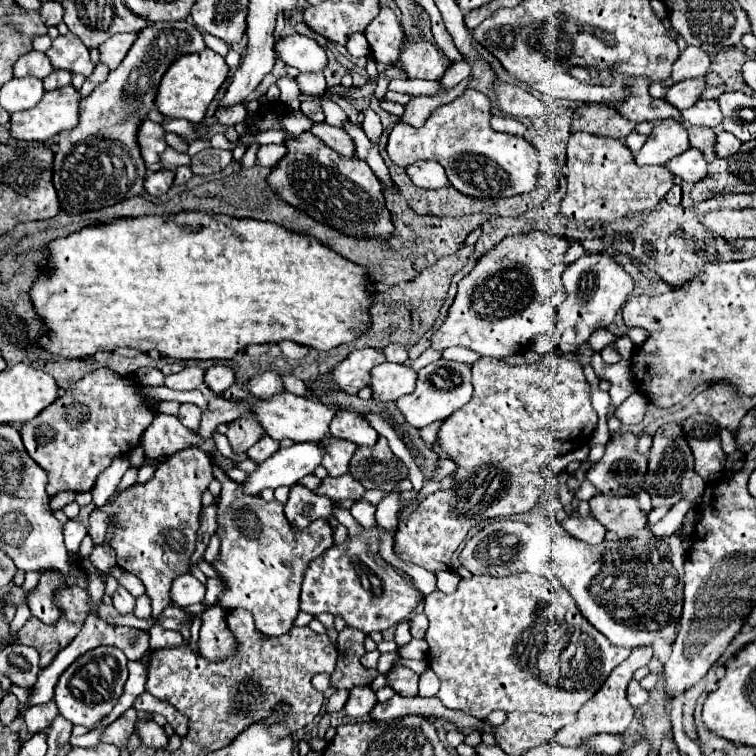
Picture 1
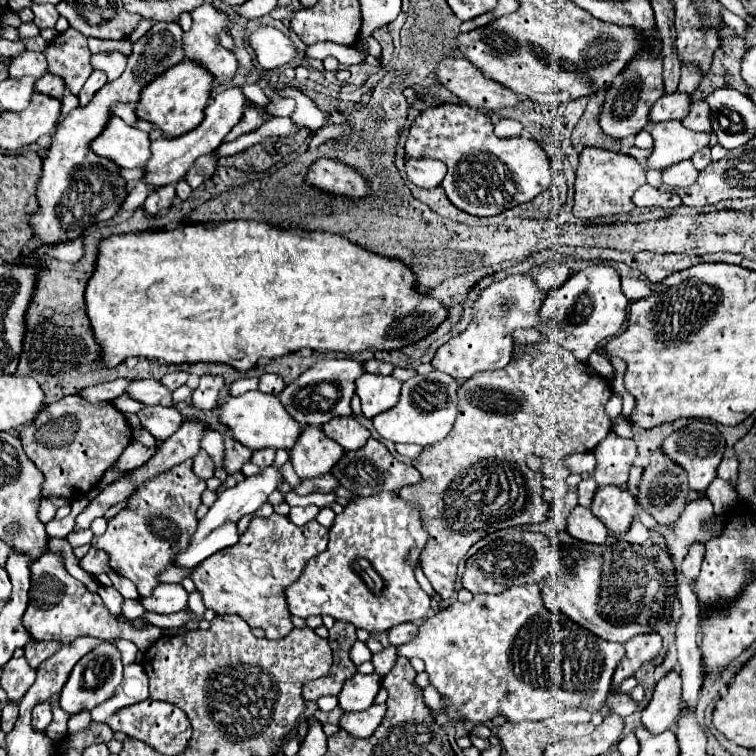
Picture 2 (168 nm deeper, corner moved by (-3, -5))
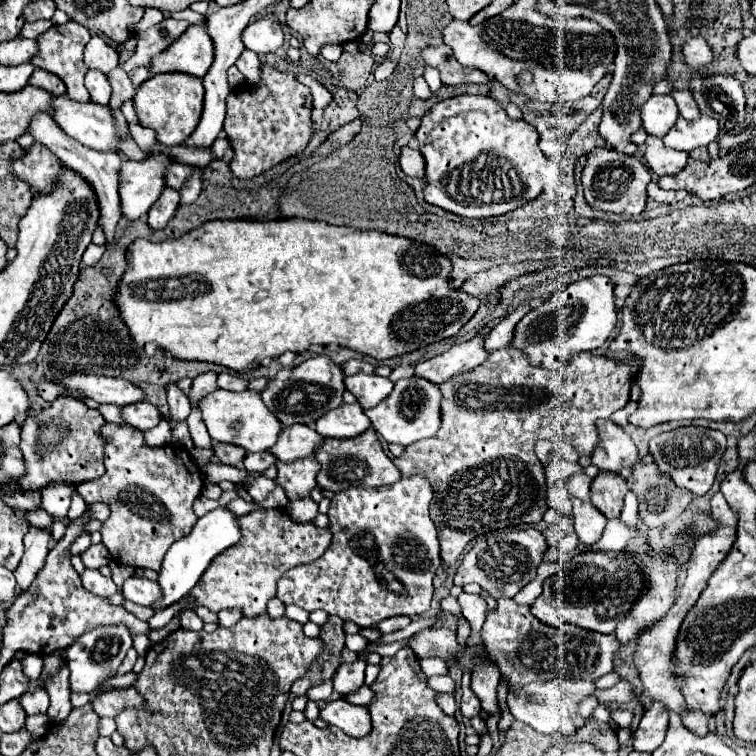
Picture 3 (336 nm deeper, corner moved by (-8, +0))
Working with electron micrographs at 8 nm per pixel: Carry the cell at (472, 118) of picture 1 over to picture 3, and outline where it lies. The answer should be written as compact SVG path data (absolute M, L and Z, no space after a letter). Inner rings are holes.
M454 96L454 98L446 98L438 104L434 104L424 116L422 116L422 122L420 122L420 128L416 130L416 138L420 142L420 152L426 160L426 190L424 190L424 200L428 204L434 204L434 206L440 206L448 212L454 212L454 214L460 214L460 216L466 216L466 218L488 218L488 216L502 216L510 210L516 210L518 206L534 200L542 188L544 188L544 176L548 172L548 158L544 156L544 152L540 150L538 146L538 132L534 130L534 126L526 124L524 120L510 120L508 114L504 112L504 108L492 100L492 98L486 98L486 96Z

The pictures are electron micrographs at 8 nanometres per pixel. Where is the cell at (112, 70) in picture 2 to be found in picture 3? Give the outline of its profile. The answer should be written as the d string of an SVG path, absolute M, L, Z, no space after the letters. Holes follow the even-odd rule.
M92 36L84 50L84 62L88 68L96 68L108 74L112 68L118 66L118 52L112 46L108 46L102 38Z

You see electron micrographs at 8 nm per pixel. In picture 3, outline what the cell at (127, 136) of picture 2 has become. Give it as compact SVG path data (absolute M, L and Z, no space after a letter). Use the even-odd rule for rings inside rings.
M54 98L54 120L62 130L78 140L80 144L98 150L98 152L120 152L122 136L116 134L116 120L110 114L110 106L94 104L94 102L76 102L70 98Z

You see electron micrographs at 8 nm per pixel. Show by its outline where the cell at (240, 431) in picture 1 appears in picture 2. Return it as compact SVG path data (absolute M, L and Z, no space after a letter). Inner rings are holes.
M223 433L223 441L225 441L225 471L227 475L233 475L241 471L241 467L251 459L253 451L237 443L229 433Z

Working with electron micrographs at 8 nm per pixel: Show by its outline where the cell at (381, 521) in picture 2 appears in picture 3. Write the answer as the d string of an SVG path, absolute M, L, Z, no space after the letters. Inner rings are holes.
M412 476L412 478L402 478L398 480L396 484L392 486L382 486L382 488L348 488L346 492L338 492L334 498L332 498L332 504L330 504L330 510L328 510L328 518L330 518L330 530L332 530L332 544L330 548L312 564L306 564L306 566L298 566L298 568L290 568L280 580L278 580L278 598L284 602L284 604L296 604L308 612L314 612L314 610L326 610L328 614L336 614L340 616L342 620L352 620L354 624L362 626L362 628L370 628L370 626L376 626L378 622L386 620L386 618L392 618L392 616L420 616L424 614L428 608L430 608L430 602L432 602L432 592L434 592L434 586L432 586L432 578L436 574L436 568L440 566L440 558L438 558L438 536L436 536L436 526L430 518L430 502L432 502L432 486L426 478L422 476Z

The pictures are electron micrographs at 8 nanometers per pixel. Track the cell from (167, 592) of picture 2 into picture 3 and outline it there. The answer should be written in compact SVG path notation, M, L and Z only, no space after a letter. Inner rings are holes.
M140 576L128 578L122 586L122 592L124 592L126 600L132 600L140 606L152 606L156 600L162 598L160 584L148 580L148 578L140 578Z

